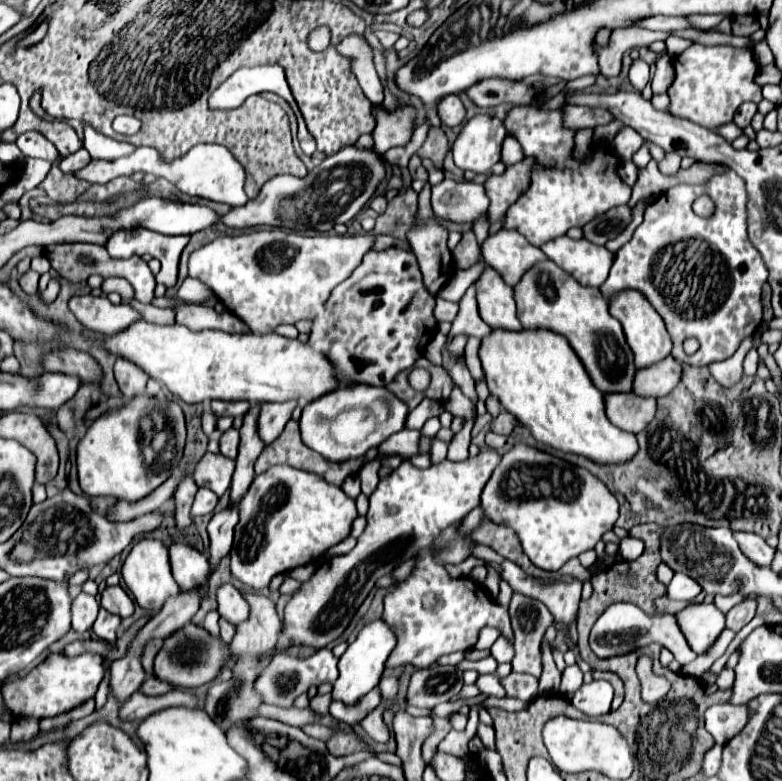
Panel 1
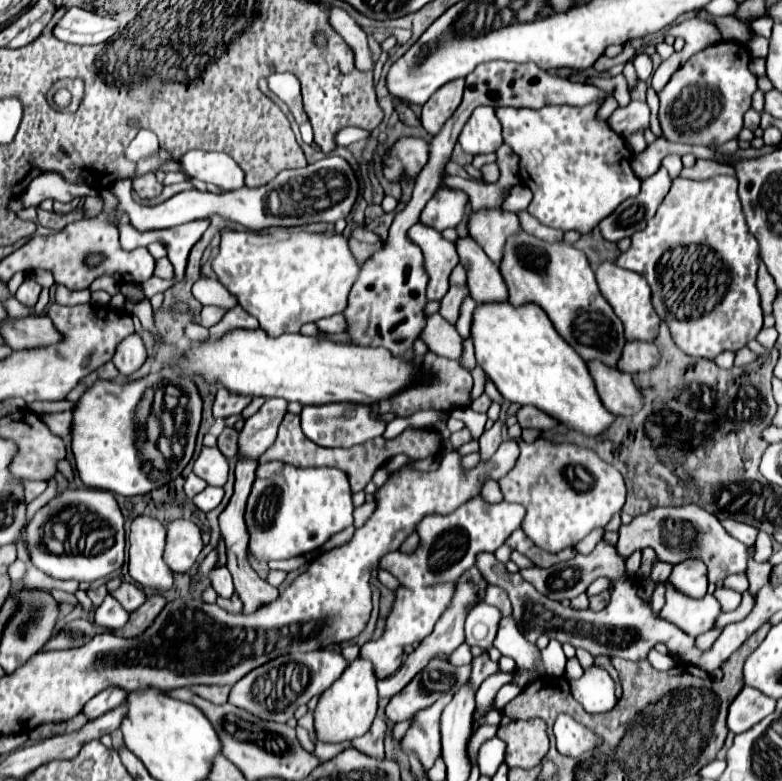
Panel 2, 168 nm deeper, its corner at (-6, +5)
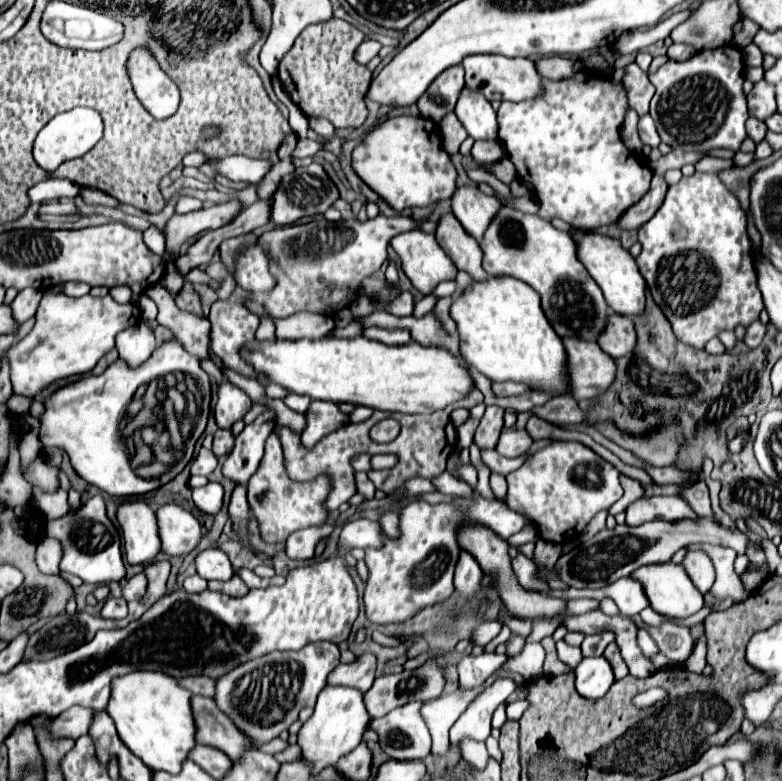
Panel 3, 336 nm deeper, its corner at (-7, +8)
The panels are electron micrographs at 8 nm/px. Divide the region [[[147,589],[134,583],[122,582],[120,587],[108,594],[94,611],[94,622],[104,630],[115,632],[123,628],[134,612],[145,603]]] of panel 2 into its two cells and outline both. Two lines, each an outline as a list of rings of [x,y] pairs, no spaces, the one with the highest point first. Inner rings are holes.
[[[122,582],[120,587],[110,594],[130,614],[145,603],[147,599],[145,592],[147,592],[147,589],[142,588],[142,586]]]
[[[111,594],[104,599],[103,603],[93,611],[94,622],[104,630],[115,632],[117,629],[123,628],[130,614]]]

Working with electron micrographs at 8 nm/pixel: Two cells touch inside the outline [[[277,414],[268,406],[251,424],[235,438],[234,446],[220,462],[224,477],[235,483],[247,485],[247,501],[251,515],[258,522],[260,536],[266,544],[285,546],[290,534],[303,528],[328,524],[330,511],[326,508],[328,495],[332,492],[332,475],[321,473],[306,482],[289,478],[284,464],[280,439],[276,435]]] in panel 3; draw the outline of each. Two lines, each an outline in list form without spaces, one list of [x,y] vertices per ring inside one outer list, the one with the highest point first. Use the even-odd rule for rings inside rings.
[[[268,406],[251,424],[235,438],[234,446],[220,462],[224,477],[235,483],[247,485],[248,480],[258,470],[264,455],[266,439],[275,431],[277,414],[274,407]]]
[[[274,432],[266,439],[263,458],[258,470],[247,482],[247,501],[251,515],[258,522],[260,536],[266,544],[285,546],[290,534],[303,528],[328,524],[330,511],[326,508],[328,495],[332,492],[332,475],[321,473],[306,482],[289,478],[284,464],[280,439]]]

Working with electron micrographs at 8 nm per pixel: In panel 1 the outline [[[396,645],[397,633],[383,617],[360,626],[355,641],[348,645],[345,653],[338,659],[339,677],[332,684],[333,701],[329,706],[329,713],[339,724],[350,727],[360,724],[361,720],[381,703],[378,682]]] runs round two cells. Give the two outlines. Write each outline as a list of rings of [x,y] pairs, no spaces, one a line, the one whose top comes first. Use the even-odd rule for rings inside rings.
[[[383,617],[361,625],[355,641],[349,644],[345,653],[338,659],[339,677],[334,682],[332,697],[344,704],[353,705],[364,694],[368,694],[373,688],[378,687],[378,682],[383,675],[389,655],[393,653],[397,645],[397,633],[394,632],[388,621]]]
[[[378,687],[373,688],[368,694],[364,694],[361,699],[353,705],[344,704],[333,699],[329,706],[329,713],[341,725],[350,727],[360,724],[361,720],[381,703],[381,696]]]

